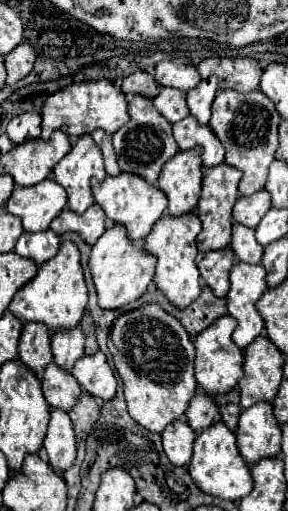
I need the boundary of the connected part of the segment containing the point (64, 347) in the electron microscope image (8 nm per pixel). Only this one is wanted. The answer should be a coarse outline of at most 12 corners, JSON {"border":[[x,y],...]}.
{"border":[[80,325],[52,335],[54,363],[70,371],[84,355]]}

